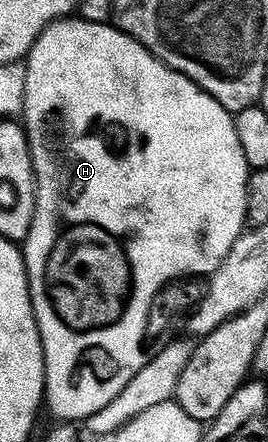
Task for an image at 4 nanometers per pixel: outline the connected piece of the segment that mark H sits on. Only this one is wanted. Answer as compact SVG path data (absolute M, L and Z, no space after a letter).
M66 16L58 18L56 22L51 22L47 29L35 40L35 44L29 49L25 63L25 109L23 111L23 125L25 135L29 138L29 151L33 161L33 178L37 181L37 199L35 200L35 216L29 229L29 235L25 237L23 243L23 257L25 259L25 275L29 281L29 299L33 305L33 315L39 328L41 337L41 347L45 357L45 392L43 395L43 406L47 411L54 414L54 419L62 422L76 423L78 420L90 418L99 408L111 404L115 396L143 368L141 362L141 326L145 326L145 306L149 306L149 294L157 290L157 282L161 278L169 278L169 274L177 274L177 270L213 270L231 252L231 244L243 233L243 227L246 225L245 220L245 189L249 179L251 168L245 162L243 148L239 148L239 136L235 136L233 127L233 114L224 110L206 90L200 90L187 76L183 76L177 70L173 70L167 63L160 62L155 55L143 44L139 44L131 36L127 36L123 31L117 29L116 25L109 22L92 22L80 16Z

